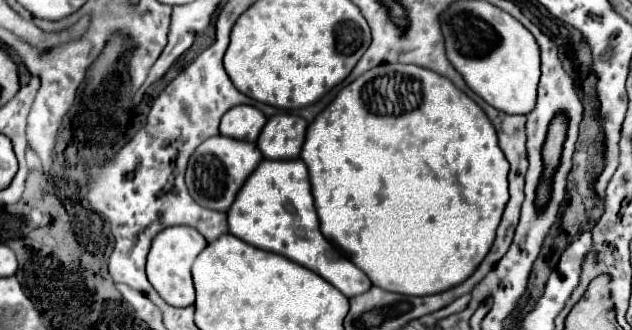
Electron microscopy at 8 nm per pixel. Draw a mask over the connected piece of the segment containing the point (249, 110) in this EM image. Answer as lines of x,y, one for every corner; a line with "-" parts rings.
236,105
222,115
220,121
220,135
242,139
242,141
256,141
266,117
252,105

